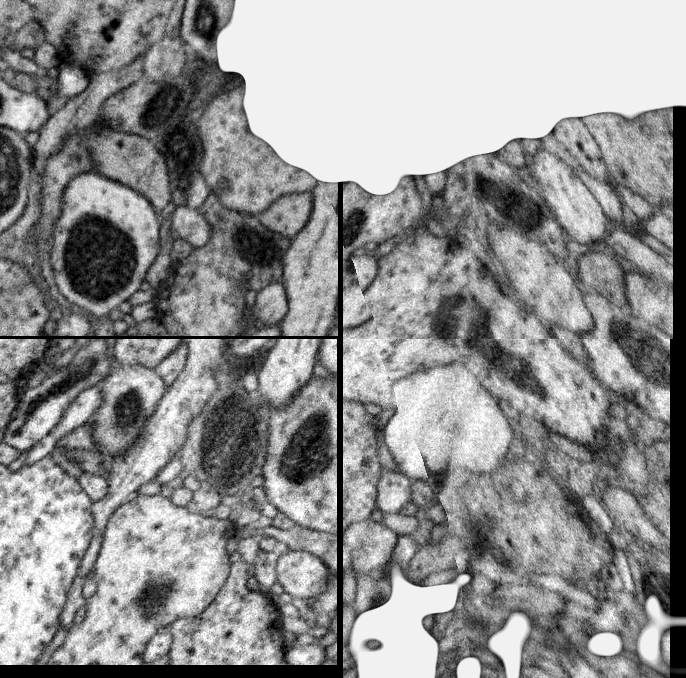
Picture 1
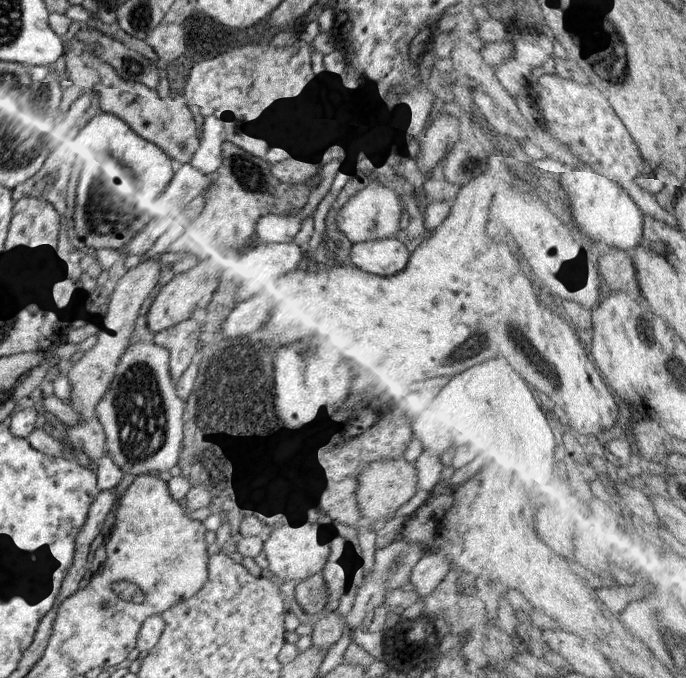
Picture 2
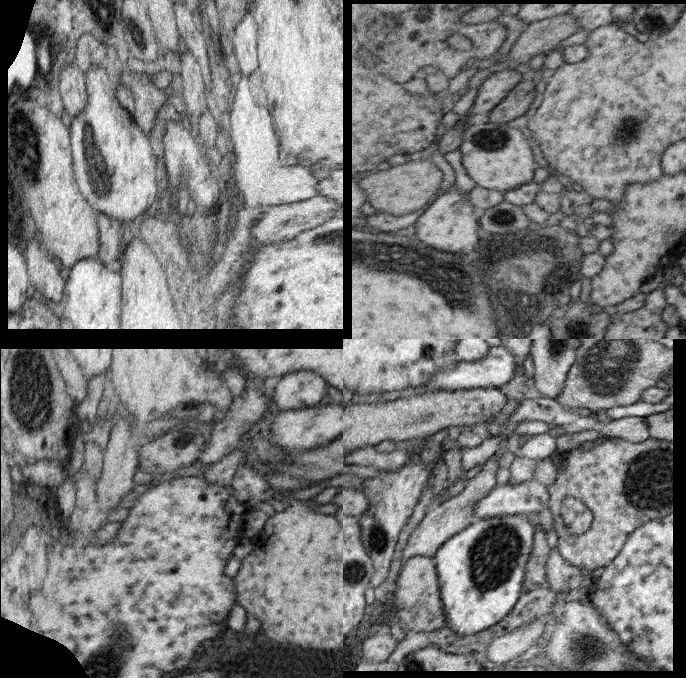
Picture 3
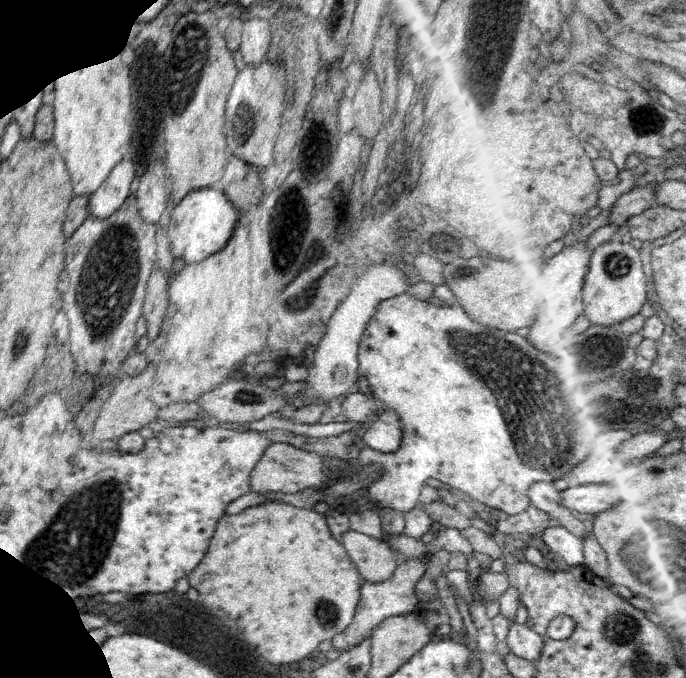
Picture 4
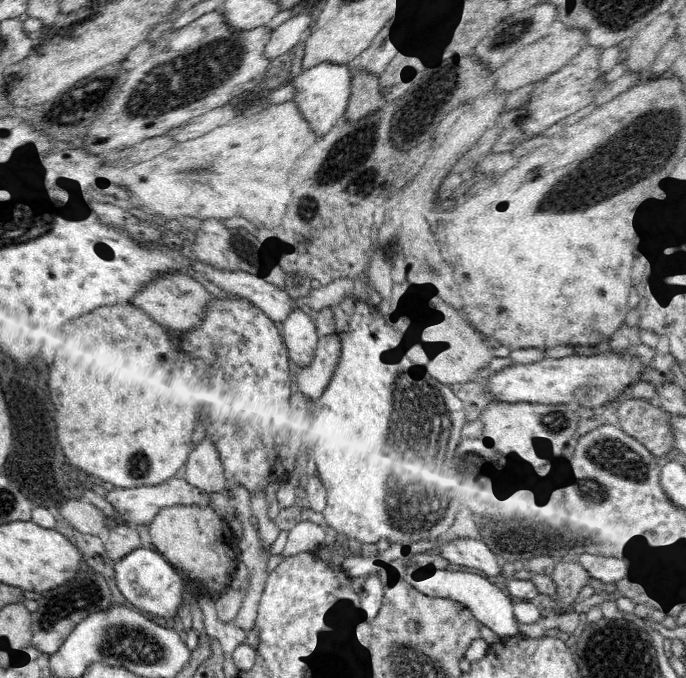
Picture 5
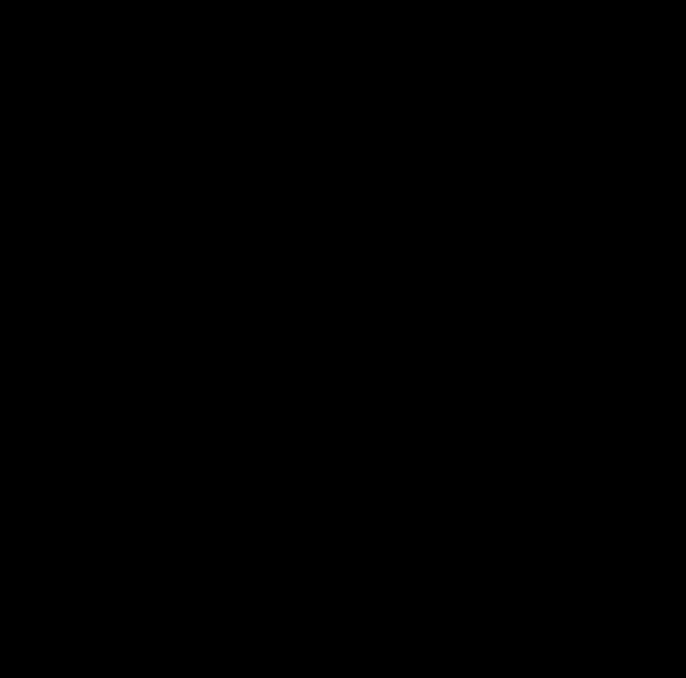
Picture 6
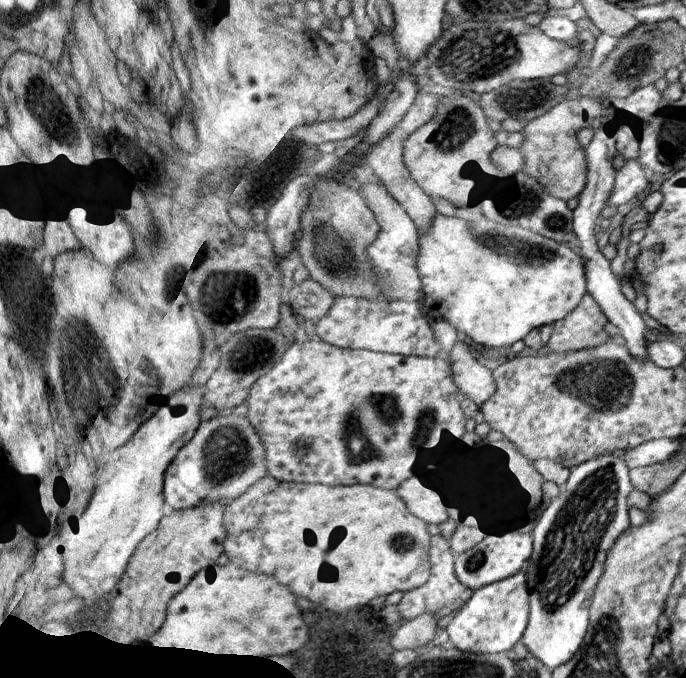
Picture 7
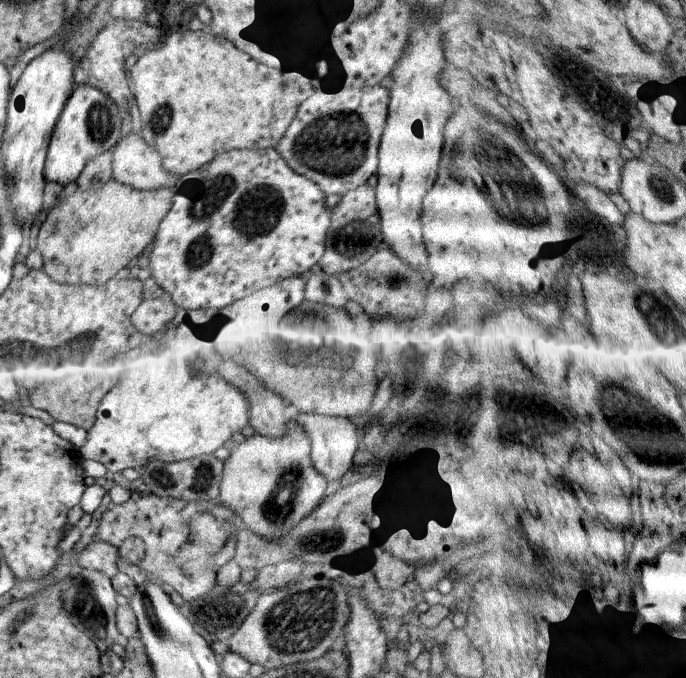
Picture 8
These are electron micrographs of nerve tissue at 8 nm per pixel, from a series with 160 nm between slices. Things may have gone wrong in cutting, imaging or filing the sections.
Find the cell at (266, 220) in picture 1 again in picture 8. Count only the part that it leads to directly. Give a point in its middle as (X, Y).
(132, 162)

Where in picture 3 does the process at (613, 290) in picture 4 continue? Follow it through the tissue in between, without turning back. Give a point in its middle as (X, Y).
(498, 160)

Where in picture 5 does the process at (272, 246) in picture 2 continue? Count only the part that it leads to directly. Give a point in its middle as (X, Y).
(488, 604)

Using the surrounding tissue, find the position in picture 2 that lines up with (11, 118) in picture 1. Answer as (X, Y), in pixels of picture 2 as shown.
(34, 55)

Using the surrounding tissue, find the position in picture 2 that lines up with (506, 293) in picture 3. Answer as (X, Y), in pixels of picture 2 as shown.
(221, 415)

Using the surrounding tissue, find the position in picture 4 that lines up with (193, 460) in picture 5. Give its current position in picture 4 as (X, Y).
(363, 577)

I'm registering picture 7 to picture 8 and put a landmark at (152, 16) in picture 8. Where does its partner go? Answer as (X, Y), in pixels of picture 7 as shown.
(384, 637)

